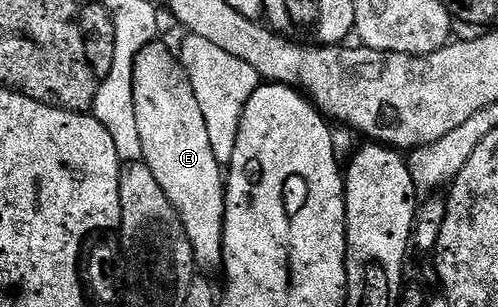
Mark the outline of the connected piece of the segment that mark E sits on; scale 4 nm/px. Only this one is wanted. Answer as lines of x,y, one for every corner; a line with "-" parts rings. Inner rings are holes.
158,40
149,44
147,48
143,48
143,52
139,52
139,56
133,65
135,124
139,124
139,141
143,144
143,161
147,168
151,168
151,176
155,176
155,180
159,180
159,188
163,188
167,200
171,200
171,204
177,210
178,216
181,217
183,228
191,240
194,263
196,263
198,267
220,267
225,252
225,178
223,177
223,167
215,160
215,152
211,152
211,140
207,137
207,123
203,120
203,111
199,108
199,100
195,100
195,88
191,88
191,80
187,76
185,69
181,66
180,57
178,57
174,51
172,54
172,52
164,46
163,42
164,41

